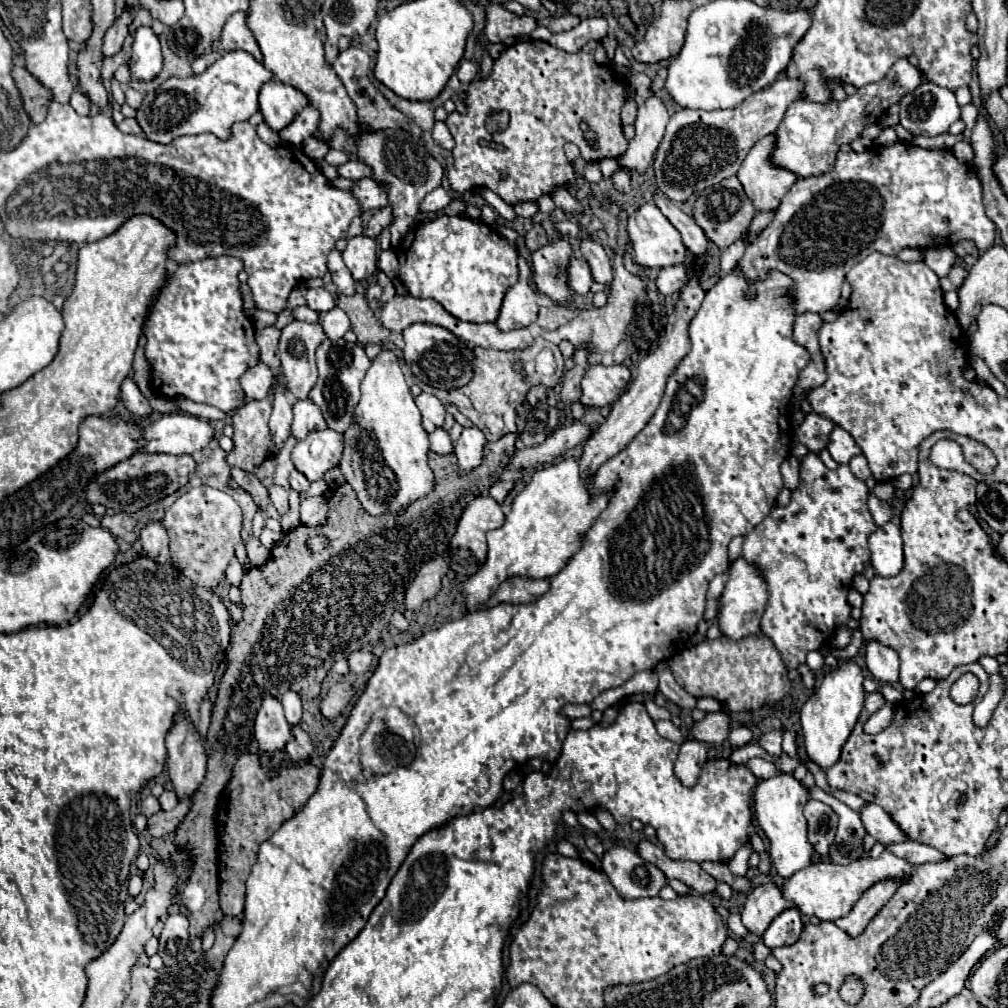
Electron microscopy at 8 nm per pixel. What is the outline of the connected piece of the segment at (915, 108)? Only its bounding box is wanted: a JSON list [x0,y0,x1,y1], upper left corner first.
[900,82,960,136]

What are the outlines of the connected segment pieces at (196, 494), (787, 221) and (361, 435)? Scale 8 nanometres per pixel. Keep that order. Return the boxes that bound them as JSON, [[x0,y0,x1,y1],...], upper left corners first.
[[162,486,242,588],[736,142,996,314],[338,350,434,516]]

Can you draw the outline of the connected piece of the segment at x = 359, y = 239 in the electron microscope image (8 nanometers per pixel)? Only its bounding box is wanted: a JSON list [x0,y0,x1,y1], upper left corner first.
[342,236,376,282]

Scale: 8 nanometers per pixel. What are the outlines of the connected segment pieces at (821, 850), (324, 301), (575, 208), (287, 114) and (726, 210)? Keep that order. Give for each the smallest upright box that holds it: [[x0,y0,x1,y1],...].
[[804,798,838,856],[306,288,334,314],[552,186,582,212],[260,80,306,132],[692,176,756,248]]

